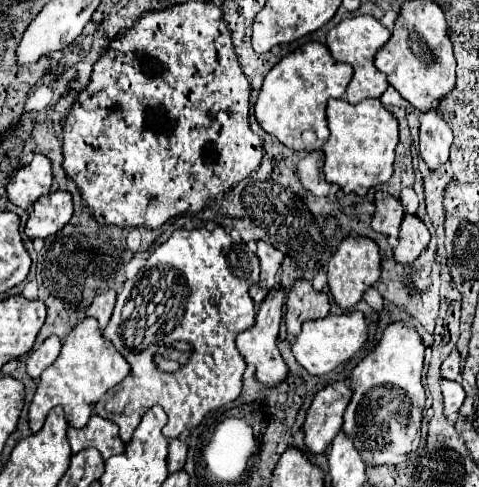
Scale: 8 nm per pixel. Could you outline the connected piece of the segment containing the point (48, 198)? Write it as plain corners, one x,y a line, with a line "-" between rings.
51,191
35,201
29,221
25,225
25,235
29,239
49,237
63,229
73,213
73,199
67,191

